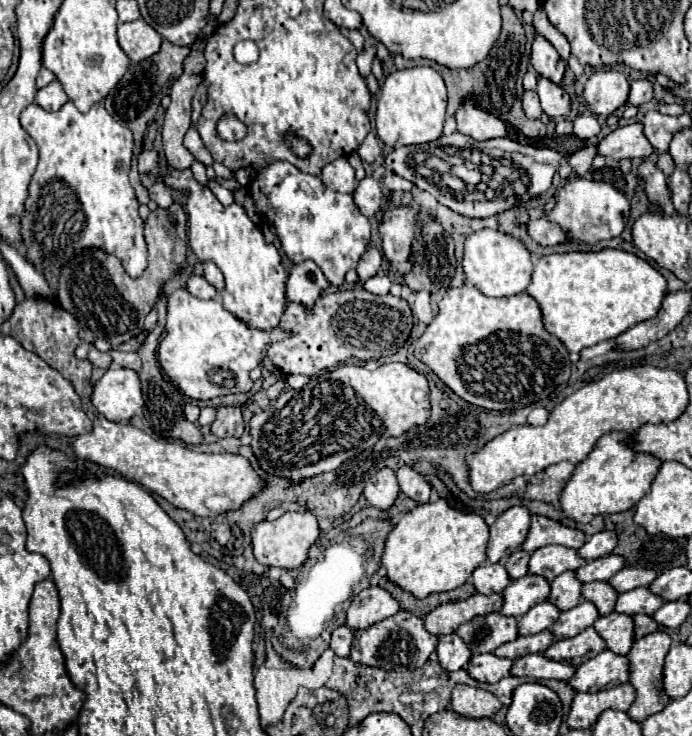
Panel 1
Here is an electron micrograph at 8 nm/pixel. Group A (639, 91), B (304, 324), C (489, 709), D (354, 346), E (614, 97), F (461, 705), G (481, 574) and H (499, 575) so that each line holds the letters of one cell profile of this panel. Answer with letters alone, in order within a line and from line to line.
A
B D
C F
E
G H

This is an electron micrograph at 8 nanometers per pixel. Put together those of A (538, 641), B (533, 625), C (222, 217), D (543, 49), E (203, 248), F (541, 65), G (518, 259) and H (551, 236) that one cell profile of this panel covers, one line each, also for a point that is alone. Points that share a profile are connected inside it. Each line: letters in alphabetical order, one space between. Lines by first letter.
A
B
C E
D F
G
H

